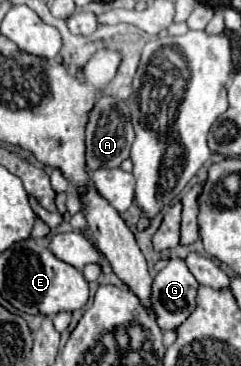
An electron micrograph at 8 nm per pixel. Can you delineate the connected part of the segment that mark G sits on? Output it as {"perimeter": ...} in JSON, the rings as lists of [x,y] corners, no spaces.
{"perimeter":[[[171,259],[167,267],[155,275],[151,309],[163,331],[179,327],[193,313],[197,289],[199,283],[183,259]]]}

